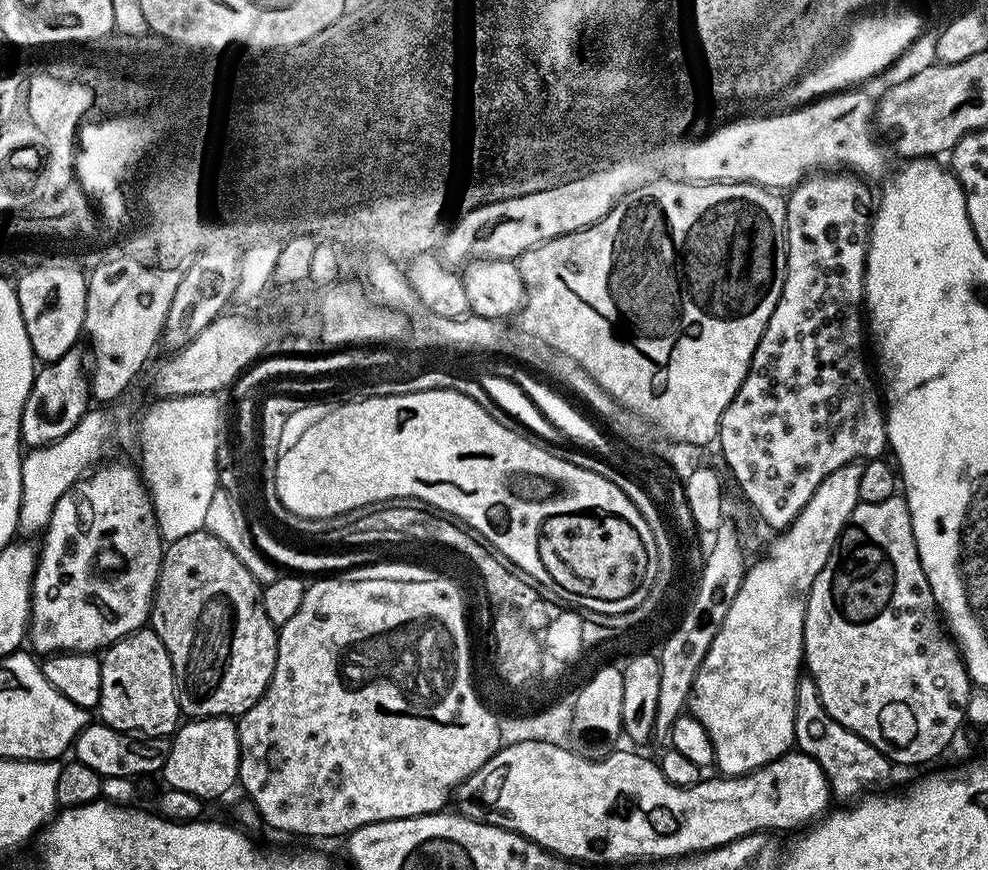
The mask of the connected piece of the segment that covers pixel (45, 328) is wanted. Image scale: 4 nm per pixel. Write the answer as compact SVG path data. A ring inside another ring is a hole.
M38 265L36 269L21 273L14 287L32 355L37 361L51 362L73 351L77 347L76 339L81 339L84 331L84 307L88 293L85 273L75 267Z

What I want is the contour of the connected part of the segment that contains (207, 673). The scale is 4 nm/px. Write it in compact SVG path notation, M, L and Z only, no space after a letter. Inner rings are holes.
M201 530L171 541L160 558L160 576L152 596L150 627L170 654L176 679L176 701L188 718L230 716L239 718L263 698L276 665L278 628L263 609L262 584L214 534Z

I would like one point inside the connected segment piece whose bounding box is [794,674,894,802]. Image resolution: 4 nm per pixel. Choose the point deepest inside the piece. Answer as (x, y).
(853, 766)

